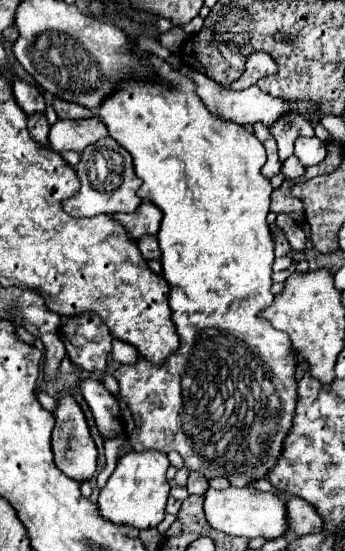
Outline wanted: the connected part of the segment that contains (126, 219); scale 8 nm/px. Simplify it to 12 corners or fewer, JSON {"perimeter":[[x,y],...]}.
{"perimeter":[[142,203],[134,213],[112,215],[138,241],[156,235],[162,211]]}

